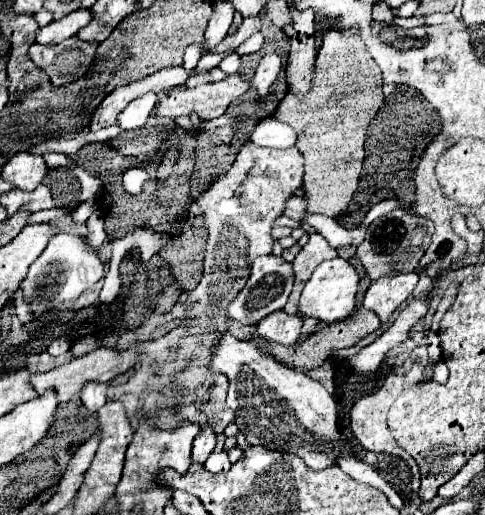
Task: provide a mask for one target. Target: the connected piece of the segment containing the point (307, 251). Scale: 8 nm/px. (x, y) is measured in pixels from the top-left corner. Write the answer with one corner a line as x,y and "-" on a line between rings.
311,234
309,242
301,248
301,252
297,254
297,258
293,260
293,268
295,268
295,286
293,286
293,292
285,304
285,312
287,314
297,314
297,306
299,306
299,296
301,296
301,290
305,286
305,282
311,278
313,270
325,262
325,260
331,260
331,258
337,258
337,252
335,248
331,248
327,244
327,240
321,236
321,234

